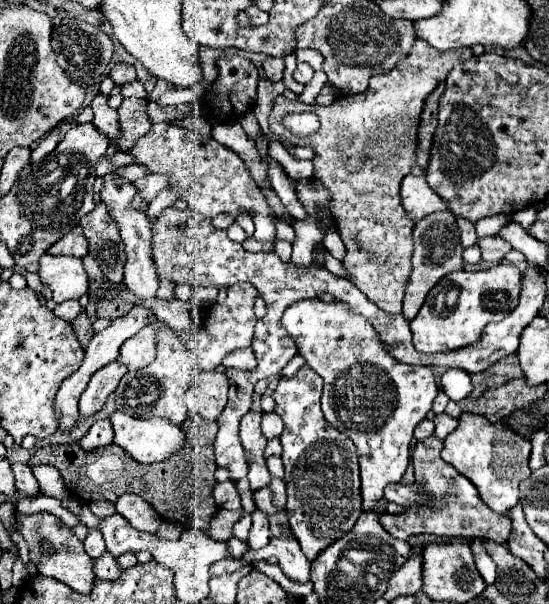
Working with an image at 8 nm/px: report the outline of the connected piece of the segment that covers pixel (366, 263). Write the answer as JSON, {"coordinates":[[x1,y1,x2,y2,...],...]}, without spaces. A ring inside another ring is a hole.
{"coordinates":[[420,39,414,41,410,53,396,63,396,67,388,73,374,75,370,79,368,93,344,94,334,99,330,107,305,104,299,100,288,100,282,95,276,97,274,107,268,117,269,128,272,133,292,141,294,145,308,145,316,151,314,155,314,179,324,183,332,191,332,209,338,219,340,235,346,245,346,257,344,267,350,271,350,281,380,309,388,311,390,315,396,315,402,311,402,299,406,291,406,283,412,271,410,257,412,257,412,229,414,223,406,219,404,209,400,207,400,179,410,171,412,163,416,163,414,149,416,149,416,127,420,121,424,99,428,97,434,87,446,79,448,71,458,65,460,61,466,61,472,55,470,49,458,49,458,51,432,51,428,43,420,43],[302,111,314,111,320,119,320,129,314,135,308,137,296,137,292,131,288,131,282,125,282,117,288,113,302,113]]}

